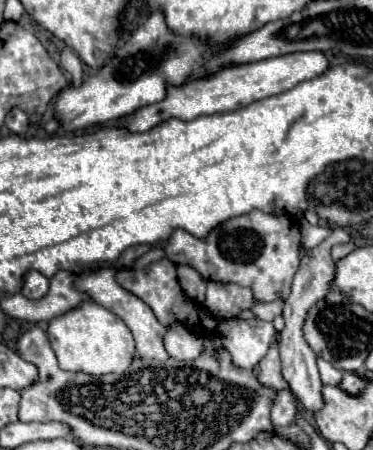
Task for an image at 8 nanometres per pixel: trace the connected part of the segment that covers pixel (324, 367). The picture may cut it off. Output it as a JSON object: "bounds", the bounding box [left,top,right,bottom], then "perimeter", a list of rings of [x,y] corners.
{"bounds":[317,358,341,386],"perimeter":[[[317,358],[317,364],[319,364],[319,372],[321,372],[321,378],[323,382],[329,382],[333,386],[337,386],[337,382],[341,380],[341,372],[337,368],[333,368],[329,362]]]}

